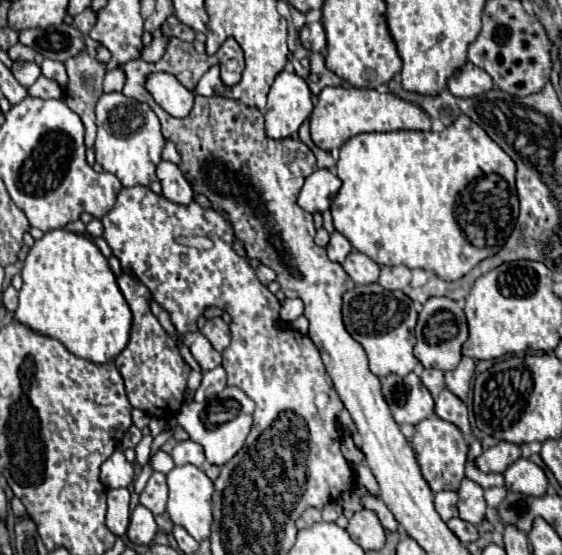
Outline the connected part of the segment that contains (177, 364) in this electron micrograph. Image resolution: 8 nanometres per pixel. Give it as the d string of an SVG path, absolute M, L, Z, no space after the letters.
M122 274L118 278L118 286L134 316L130 342L114 360L124 378L128 400L134 408L144 410L148 416L172 418L182 408L190 366L182 360L174 338L170 338L166 334L166 330L160 326L158 318L150 312L150 306L148 306L150 292L146 290L146 286L142 286L142 282L138 282L138 278L134 278L130 274Z

